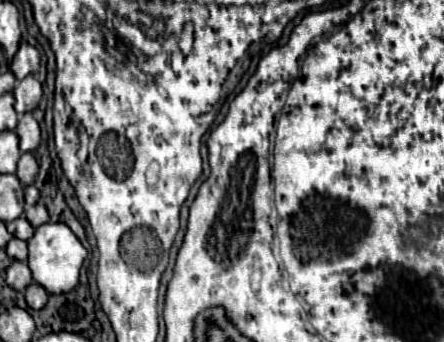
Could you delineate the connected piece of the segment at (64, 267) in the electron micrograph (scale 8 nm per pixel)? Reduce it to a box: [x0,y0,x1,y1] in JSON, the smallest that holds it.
[28,222,86,294]

